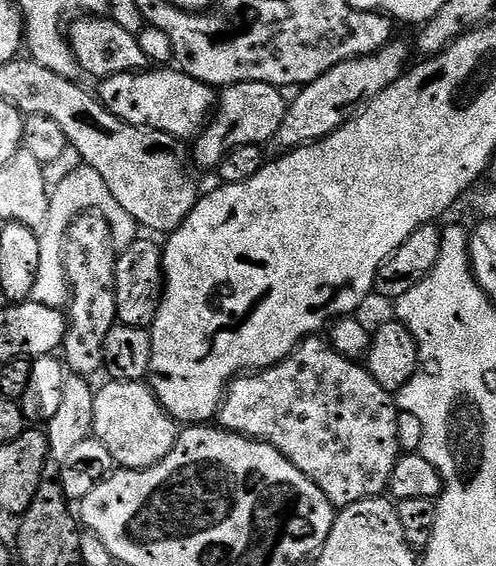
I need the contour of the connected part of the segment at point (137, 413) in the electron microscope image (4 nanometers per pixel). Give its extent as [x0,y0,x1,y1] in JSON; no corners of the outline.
[93,380,179,470]

